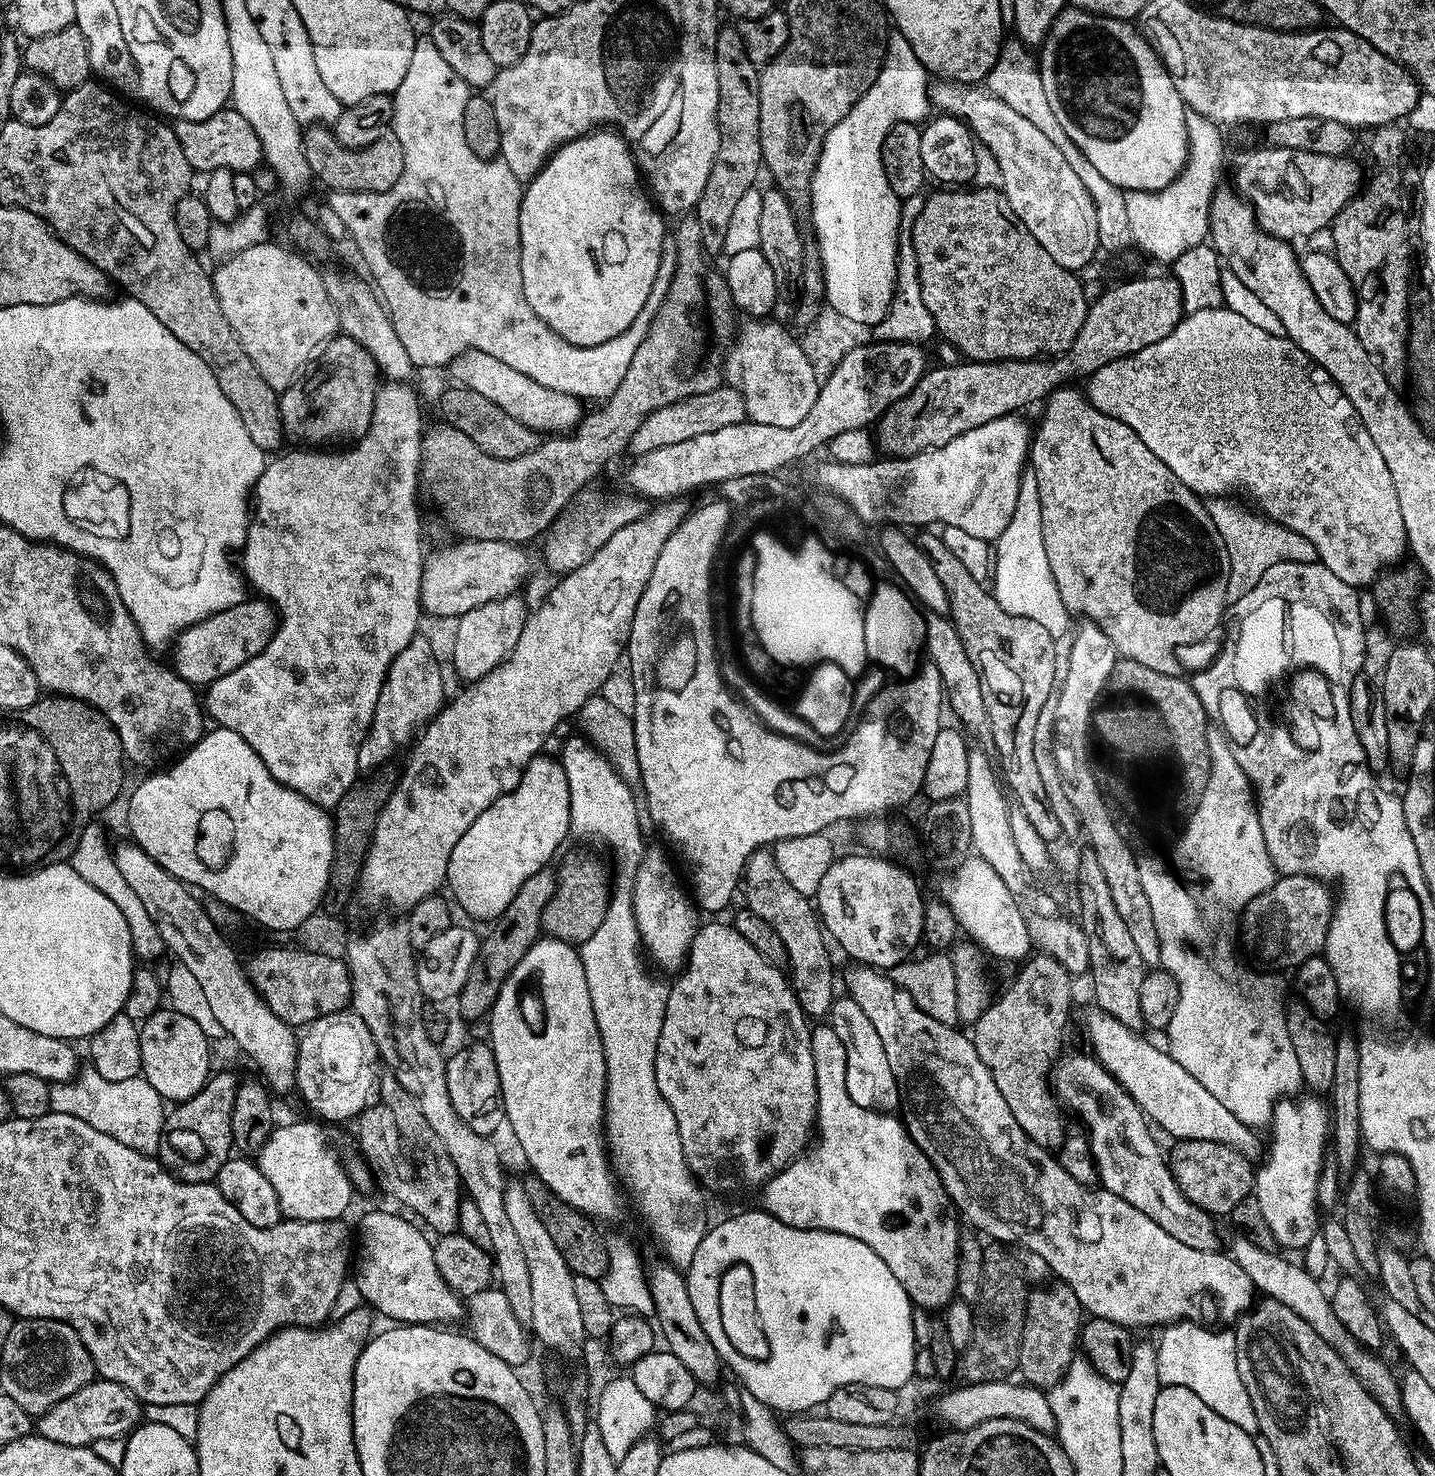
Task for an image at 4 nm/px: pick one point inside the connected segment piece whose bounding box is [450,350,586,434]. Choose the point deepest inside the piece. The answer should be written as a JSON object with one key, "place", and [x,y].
{"place":[544,409]}

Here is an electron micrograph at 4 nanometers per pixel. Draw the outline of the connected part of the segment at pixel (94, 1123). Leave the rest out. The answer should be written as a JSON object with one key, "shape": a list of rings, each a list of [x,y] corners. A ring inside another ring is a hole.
{"shape":[[[94,1068],[85,1070],[81,1071],[80,1080],[61,1083],[53,1089],[51,1111],[81,1118],[82,1122],[122,1142],[122,1146],[149,1154],[159,1153],[170,1124],[170,1108],[164,1096],[158,1094],[146,1078],[136,1078],[131,1082],[108,1081]]]}

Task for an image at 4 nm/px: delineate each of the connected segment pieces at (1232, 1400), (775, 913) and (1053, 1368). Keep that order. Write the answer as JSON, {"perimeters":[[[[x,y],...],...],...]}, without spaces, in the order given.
{"perimeters":[[[[1181,1322],[1179,1324],[1169,1324],[1163,1329],[1164,1337],[1160,1340],[1160,1349],[1156,1352],[1156,1376],[1161,1381],[1159,1382],[1164,1386],[1186,1386],[1186,1390],[1194,1390],[1194,1394],[1198,1394],[1200,1398],[1212,1410],[1218,1414],[1222,1414],[1223,1417],[1228,1419],[1230,1422],[1234,1422],[1236,1426],[1242,1426],[1242,1430],[1251,1432],[1253,1434],[1260,1432],[1260,1423],[1258,1422],[1258,1414],[1254,1410],[1254,1402],[1250,1402],[1250,1394],[1246,1390],[1246,1386],[1242,1382],[1242,1374],[1240,1373],[1240,1356],[1238,1355],[1238,1348],[1236,1352],[1236,1340],[1228,1332],[1215,1332],[1212,1328],[1203,1328],[1202,1325],[1196,1324],[1200,1322]]],[[[768,850],[753,852],[749,856],[743,879],[746,881],[746,888],[747,884],[749,888],[746,908],[764,918],[778,932],[778,937],[782,938],[790,965],[790,983],[800,1002],[800,1008],[809,1018],[827,1017],[832,1011],[834,999],[832,956],[828,953],[829,941],[813,901],[798,894],[798,890],[786,880],[779,869],[775,855]]],[[[1040,1288],[1031,1293],[1024,1317],[1024,1333],[1020,1339],[1019,1371],[1024,1371],[1029,1385],[1048,1390],[1060,1383],[1074,1359],[1072,1350],[1082,1332],[1082,1309],[1071,1288]]]]}

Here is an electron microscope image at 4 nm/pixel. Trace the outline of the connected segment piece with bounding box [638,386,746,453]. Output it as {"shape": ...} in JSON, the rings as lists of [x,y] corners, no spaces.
{"shape":[[[717,386],[708,392],[704,392],[701,396],[688,396],[676,404],[667,404],[648,413],[638,431],[639,451],[645,453],[650,450],[665,448],[674,442],[686,442],[686,438],[694,438],[698,434],[706,434],[712,430],[722,430],[724,426],[740,424],[744,419],[746,419],[744,397],[736,388]]]}

